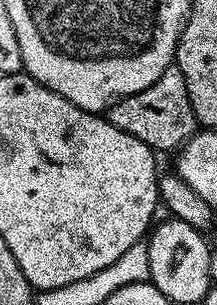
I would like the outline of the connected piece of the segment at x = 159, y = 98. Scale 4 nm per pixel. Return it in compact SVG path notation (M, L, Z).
M175 67L163 71L163 75L159 75L159 79L151 83L151 87L147 87L147 91L139 91L113 102L107 110L107 119L115 127L127 131L127 135L135 135L135 139L139 139L154 151L180 150L198 128L191 99L187 95L187 83Z

